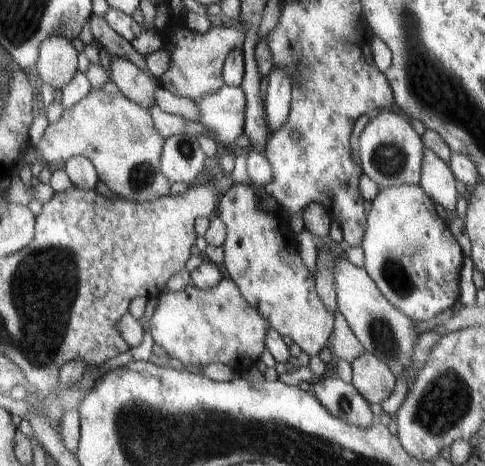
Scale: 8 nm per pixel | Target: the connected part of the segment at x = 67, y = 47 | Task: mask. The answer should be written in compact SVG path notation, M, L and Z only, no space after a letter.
M50 36L41 43L37 72L42 83L62 91L78 71L78 51L69 39Z

